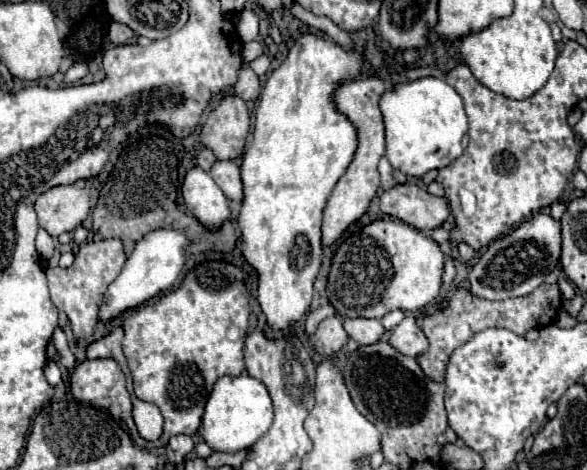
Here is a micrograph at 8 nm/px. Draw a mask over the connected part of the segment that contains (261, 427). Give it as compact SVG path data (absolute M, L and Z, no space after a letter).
M241 374L237 378L223 376L215 382L213 392L205 404L205 414L203 414L203 440L215 450L215 452L227 452L235 454L239 450L247 450L253 446L267 430L271 428L273 422L273 404L267 394L267 388L247 376Z

